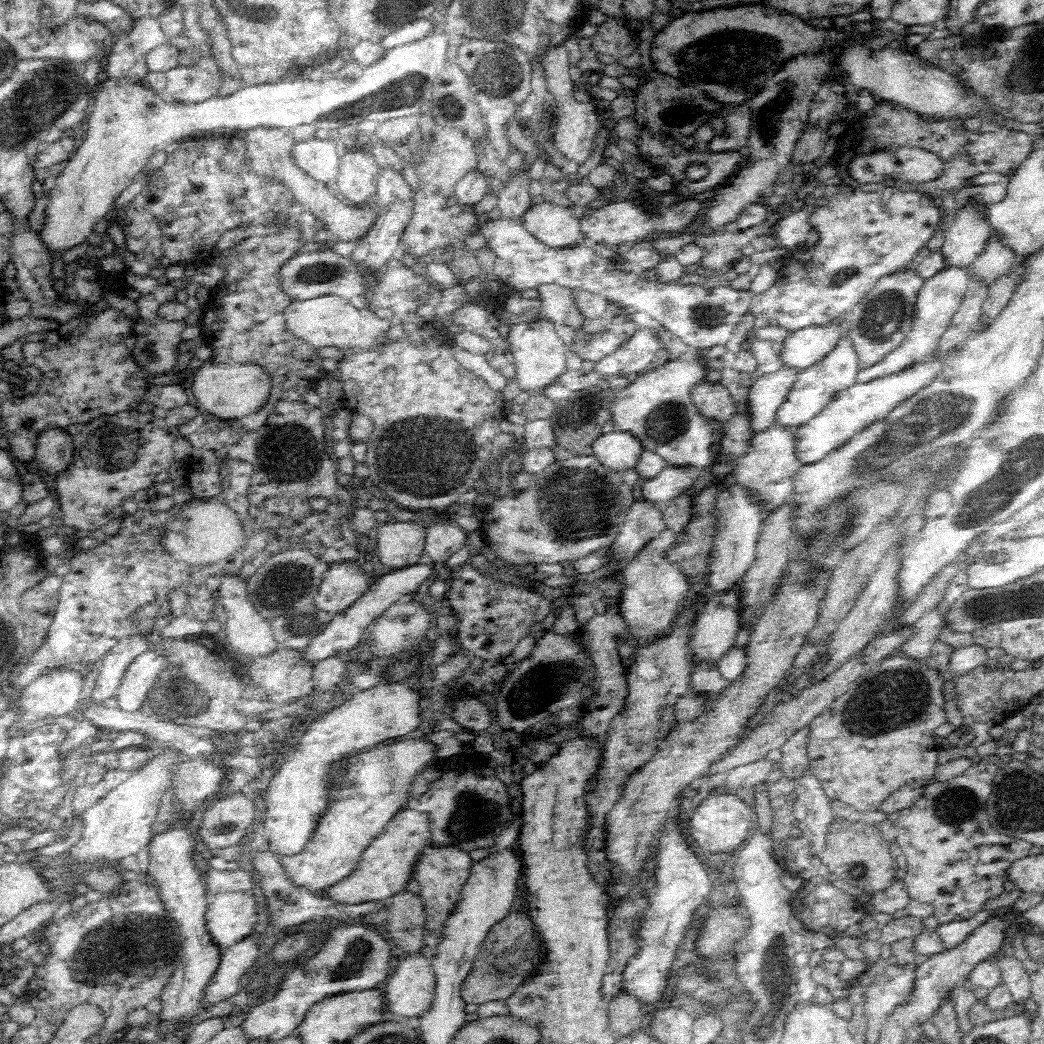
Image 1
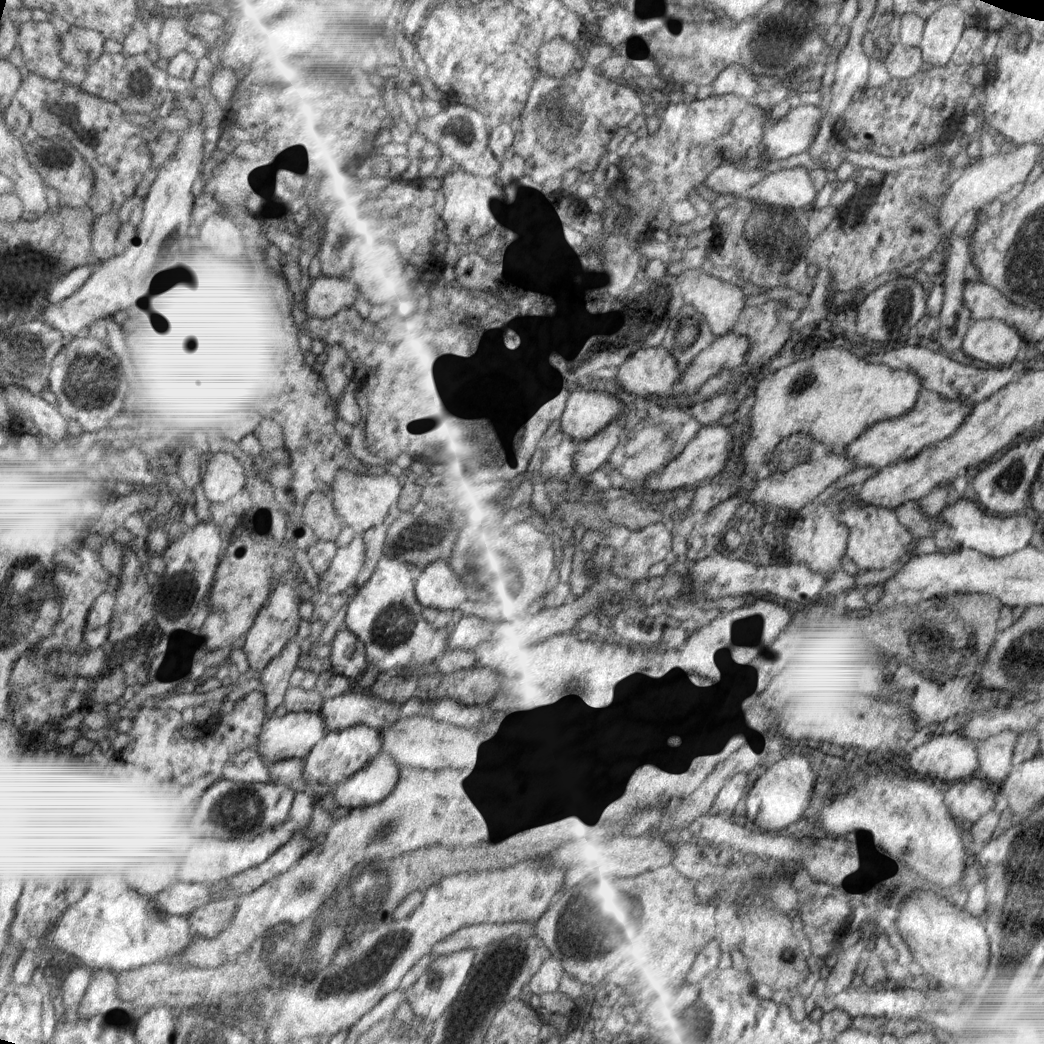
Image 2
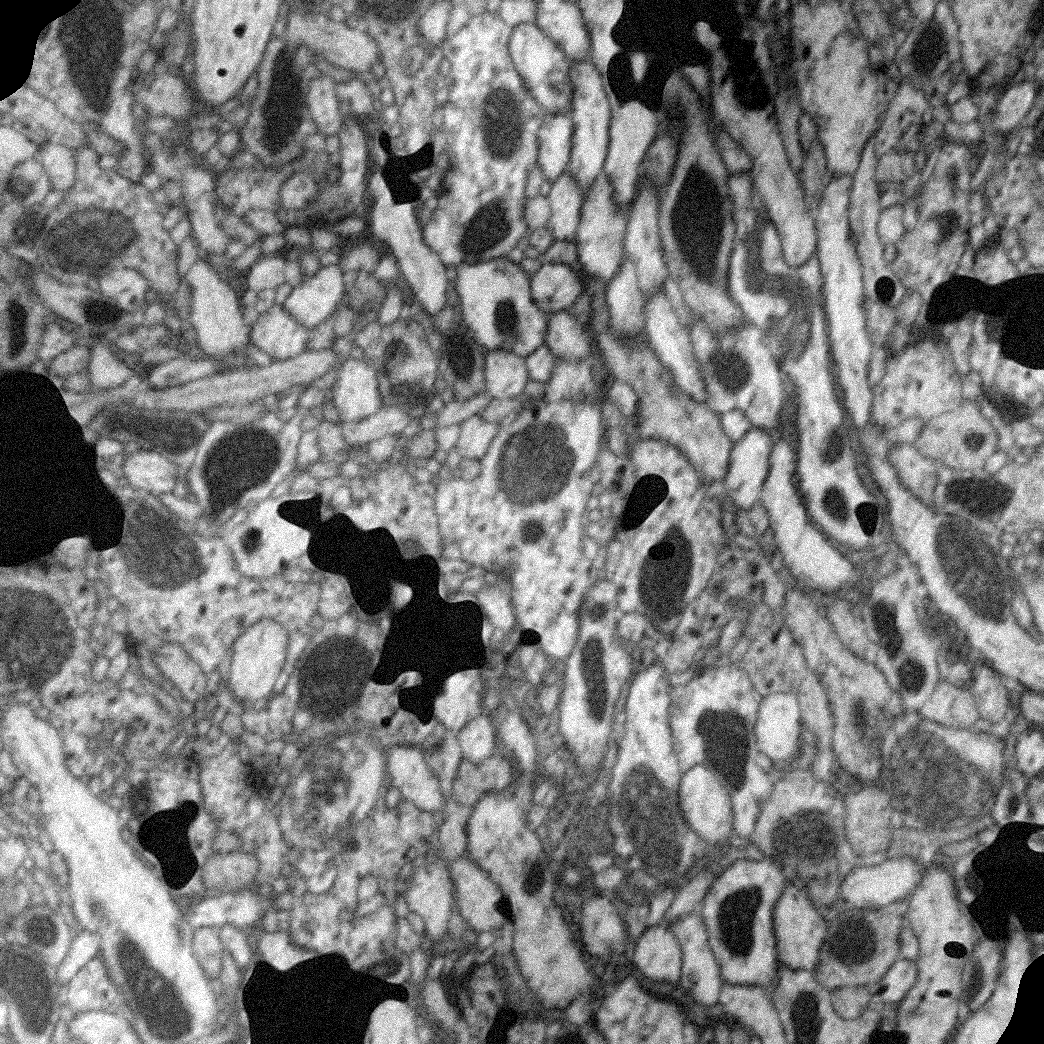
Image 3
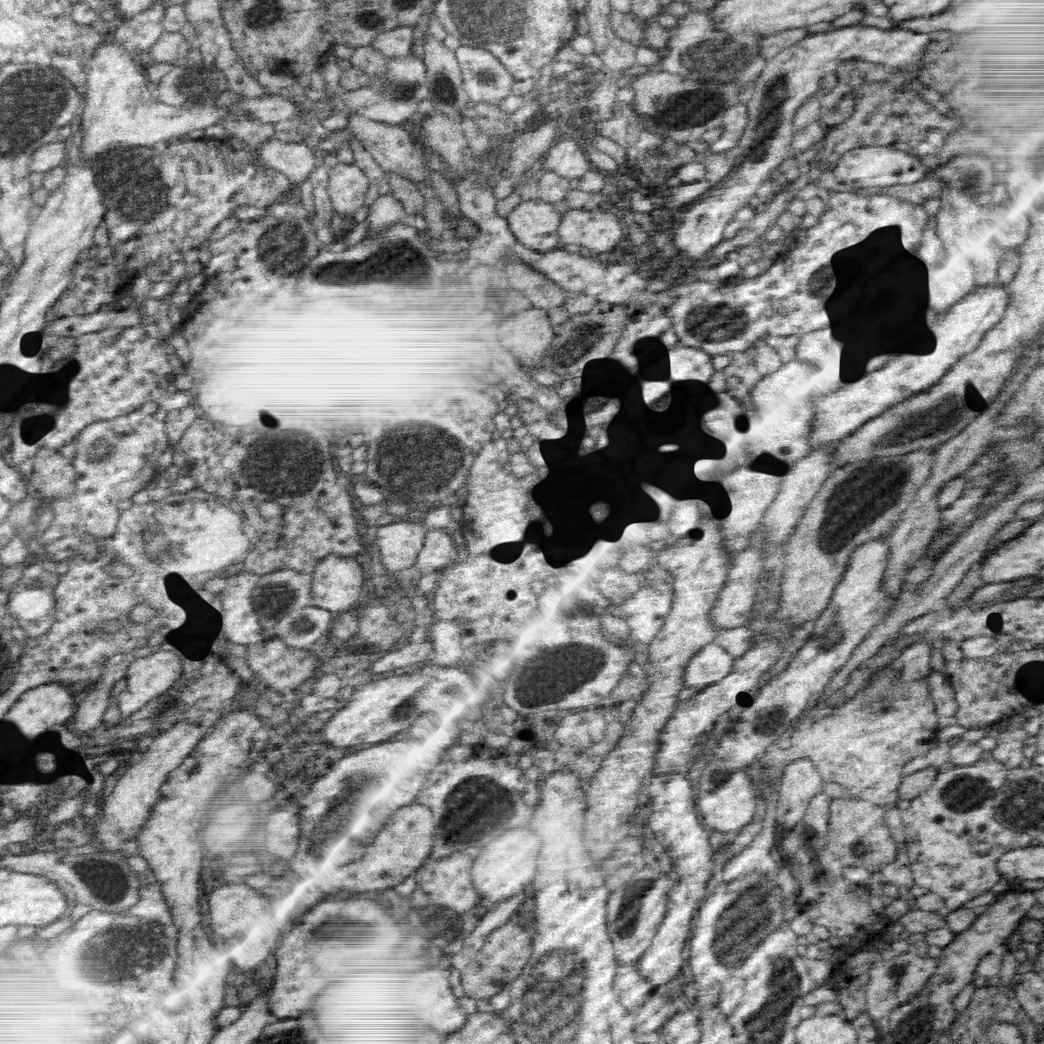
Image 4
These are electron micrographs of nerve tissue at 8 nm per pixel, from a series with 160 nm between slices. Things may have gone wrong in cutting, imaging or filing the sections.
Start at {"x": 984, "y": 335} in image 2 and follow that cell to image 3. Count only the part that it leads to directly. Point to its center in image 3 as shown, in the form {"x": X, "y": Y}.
{"x": 658, "y": 954}

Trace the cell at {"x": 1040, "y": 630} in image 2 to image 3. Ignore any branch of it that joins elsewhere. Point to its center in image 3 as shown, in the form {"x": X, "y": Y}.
{"x": 926, "y": 1016}

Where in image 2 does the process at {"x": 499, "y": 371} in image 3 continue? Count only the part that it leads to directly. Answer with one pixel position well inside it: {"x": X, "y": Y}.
{"x": 439, "y": 587}

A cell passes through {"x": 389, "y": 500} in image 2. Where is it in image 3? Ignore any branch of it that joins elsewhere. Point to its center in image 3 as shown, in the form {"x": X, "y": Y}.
{"x": 356, "y": 393}

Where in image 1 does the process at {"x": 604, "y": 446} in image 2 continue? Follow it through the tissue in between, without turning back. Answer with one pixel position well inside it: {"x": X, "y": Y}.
{"x": 343, "y": 633}

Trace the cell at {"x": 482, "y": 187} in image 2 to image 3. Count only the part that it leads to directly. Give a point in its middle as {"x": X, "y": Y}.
{"x": 260, "y": 652}

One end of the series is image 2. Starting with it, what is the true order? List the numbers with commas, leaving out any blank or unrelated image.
2, 1, 4, 3

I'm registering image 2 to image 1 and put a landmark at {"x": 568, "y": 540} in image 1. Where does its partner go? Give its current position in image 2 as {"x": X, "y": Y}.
{"x": 528, "y": 581}

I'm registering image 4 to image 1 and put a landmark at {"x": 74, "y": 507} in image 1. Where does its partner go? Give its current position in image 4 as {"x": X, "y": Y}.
{"x": 68, "y": 513}

